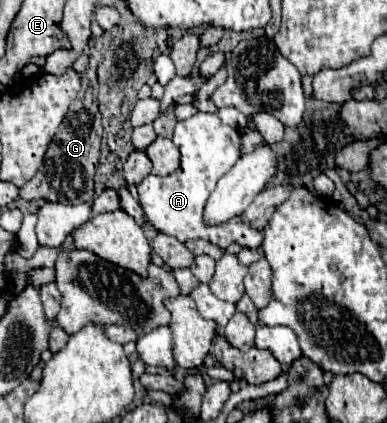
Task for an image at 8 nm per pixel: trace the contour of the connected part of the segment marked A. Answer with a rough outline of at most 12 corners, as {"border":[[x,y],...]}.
{"border":[[217,114],[177,122],[181,166],[147,176],[139,202],[155,230],[219,248],[261,246],[241,216],[203,224],[241,134]]}

